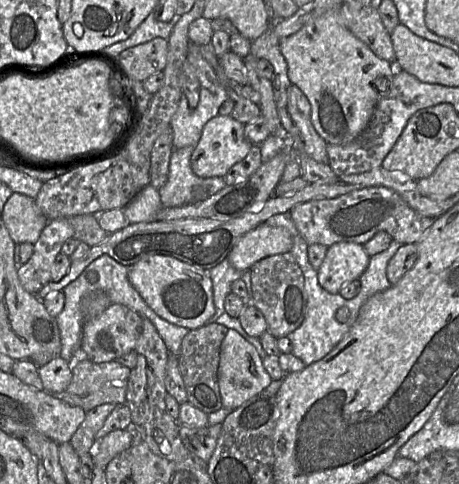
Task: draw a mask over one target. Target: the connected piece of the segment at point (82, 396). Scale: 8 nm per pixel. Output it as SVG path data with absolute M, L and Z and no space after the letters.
M87 359L79 360L71 365L72 379L68 387L58 393L50 393L54 397L72 405L81 407L85 412L105 403L126 403L126 390L131 369L117 360L93 363Z

